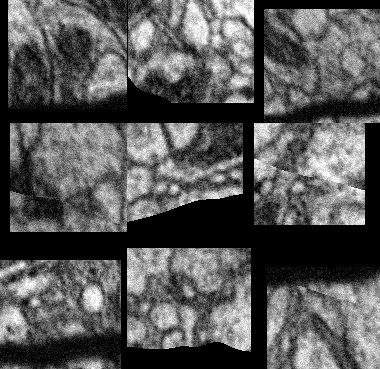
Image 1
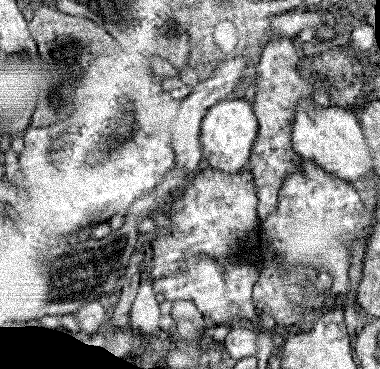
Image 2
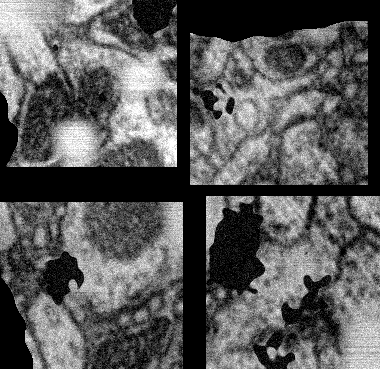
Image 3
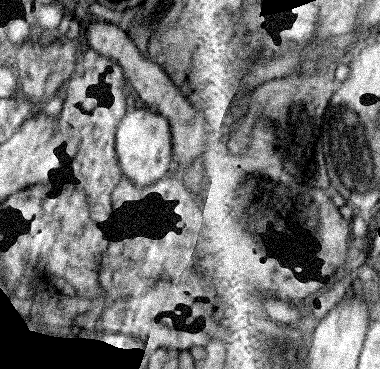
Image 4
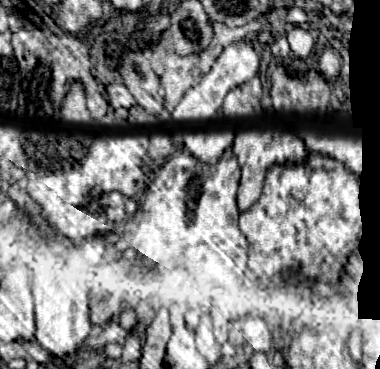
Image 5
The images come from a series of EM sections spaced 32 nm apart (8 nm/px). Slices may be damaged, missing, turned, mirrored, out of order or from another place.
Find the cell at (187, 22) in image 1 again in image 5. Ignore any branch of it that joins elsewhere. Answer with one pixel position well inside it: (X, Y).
(184, 361)

